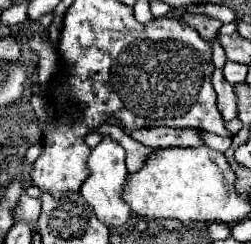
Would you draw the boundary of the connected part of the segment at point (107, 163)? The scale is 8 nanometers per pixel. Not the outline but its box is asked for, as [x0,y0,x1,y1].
[80,135,130,225]

